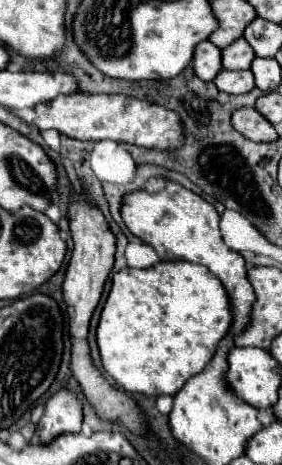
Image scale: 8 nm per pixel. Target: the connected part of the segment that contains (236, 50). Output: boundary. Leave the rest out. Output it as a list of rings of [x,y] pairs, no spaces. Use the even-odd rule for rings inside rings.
[[[245,38],[235,40],[223,50],[223,68],[225,70],[247,70],[255,58],[253,48]]]

